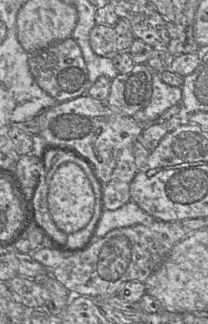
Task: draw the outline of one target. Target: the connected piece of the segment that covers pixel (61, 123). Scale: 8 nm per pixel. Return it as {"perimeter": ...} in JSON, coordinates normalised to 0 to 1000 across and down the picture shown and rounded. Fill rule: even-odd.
{"perimeter":[[[409,290],[279,315],[240,333],[207,364],[188,417],[245,457],[337,454],[413,481],[447,503],[462,549],[490,568],[529,556],[587,463],[644,444],[707,386],[716,383],[688,383],[635,358],[553,346],[505,312]]]}

